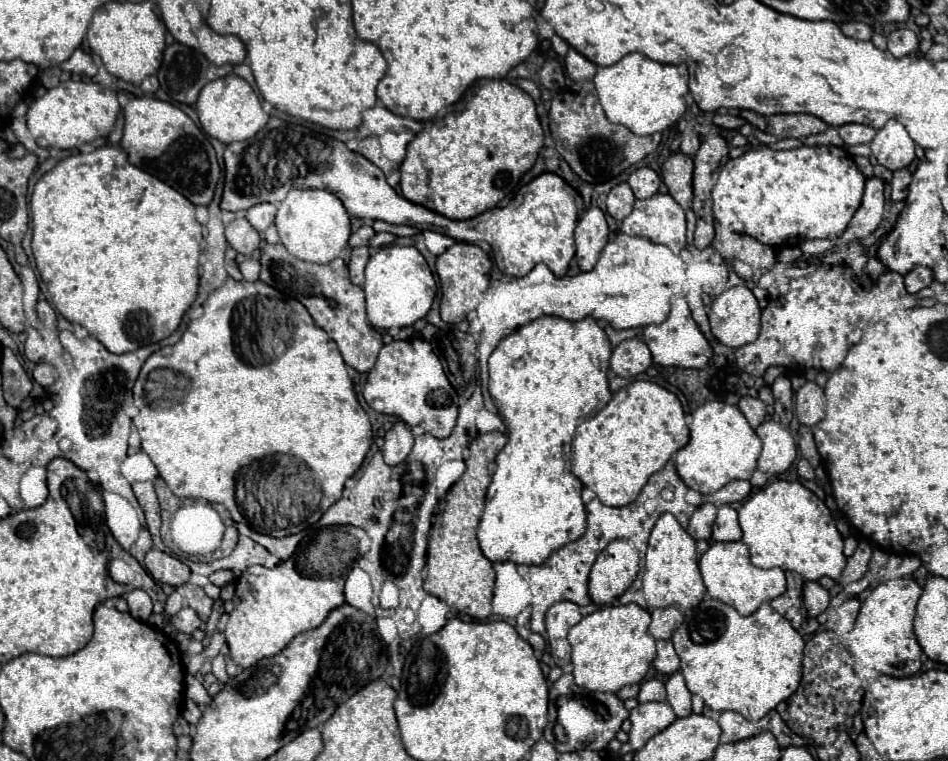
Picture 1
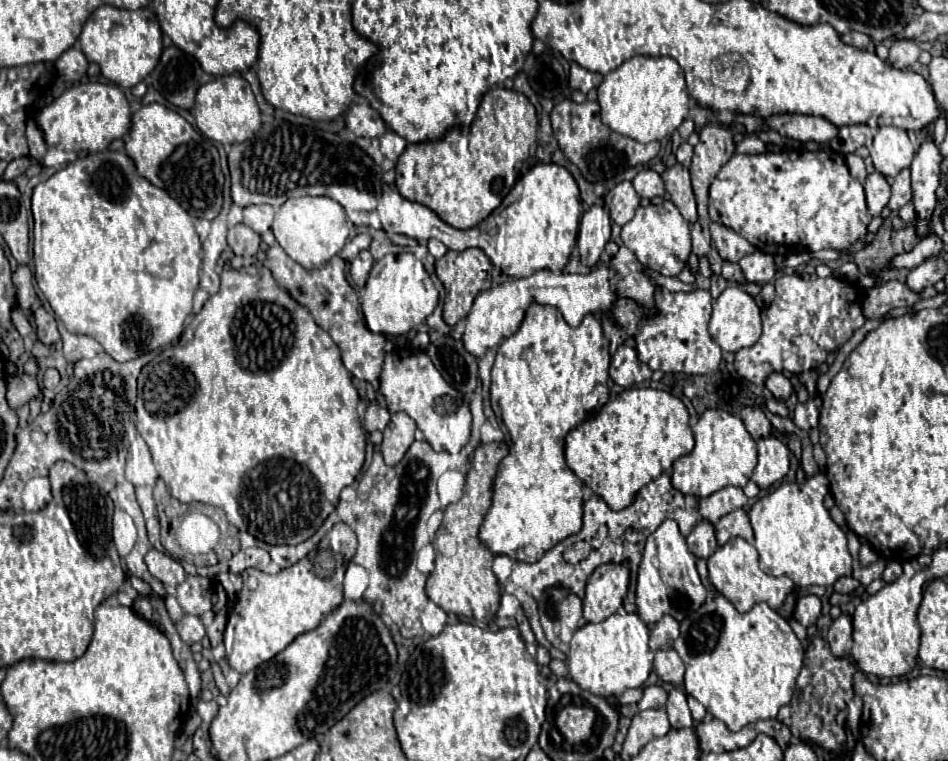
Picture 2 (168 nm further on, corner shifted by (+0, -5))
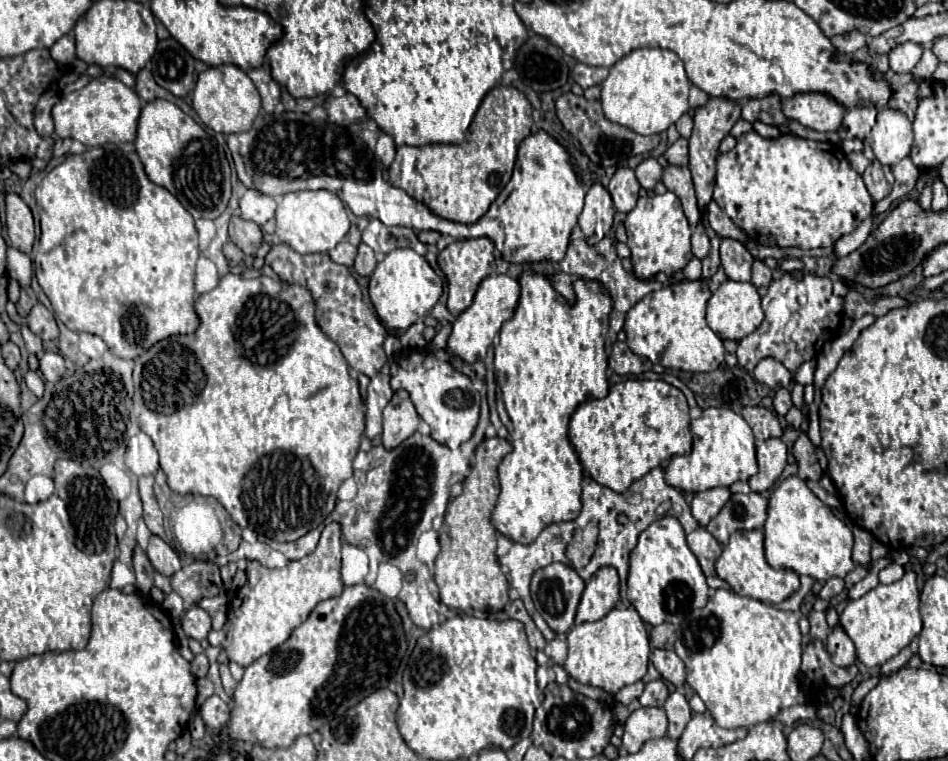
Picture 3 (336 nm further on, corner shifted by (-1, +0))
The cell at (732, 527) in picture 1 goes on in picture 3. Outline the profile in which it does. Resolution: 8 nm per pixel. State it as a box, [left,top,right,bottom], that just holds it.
[706,493,768,545]

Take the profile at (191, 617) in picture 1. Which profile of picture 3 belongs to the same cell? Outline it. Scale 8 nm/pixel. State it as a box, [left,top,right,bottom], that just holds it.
[182,607,210,639]

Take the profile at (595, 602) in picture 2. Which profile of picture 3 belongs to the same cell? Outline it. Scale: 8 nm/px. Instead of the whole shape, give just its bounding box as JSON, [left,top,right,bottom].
[574,567,618,623]

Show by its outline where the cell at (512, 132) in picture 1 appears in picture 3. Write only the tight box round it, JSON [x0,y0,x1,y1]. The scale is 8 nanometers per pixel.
[388,85,532,223]

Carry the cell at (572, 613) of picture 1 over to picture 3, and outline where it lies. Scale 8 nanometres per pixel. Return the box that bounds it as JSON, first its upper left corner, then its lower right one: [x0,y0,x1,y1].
[530,563,584,633]

